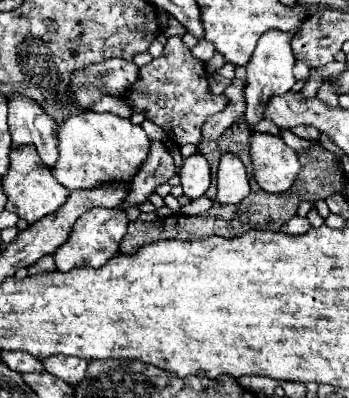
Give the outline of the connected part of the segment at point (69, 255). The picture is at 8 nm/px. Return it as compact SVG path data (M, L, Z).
M92 208L92 212L86 212L80 216L76 222L76 228L68 242L64 242L56 252L54 252L54 262L60 272L70 272L72 268L78 266L90 266L90 268L102 268L110 258L118 254L120 240L126 234L128 218L126 212L120 212L118 208L106 210L106 208Z

